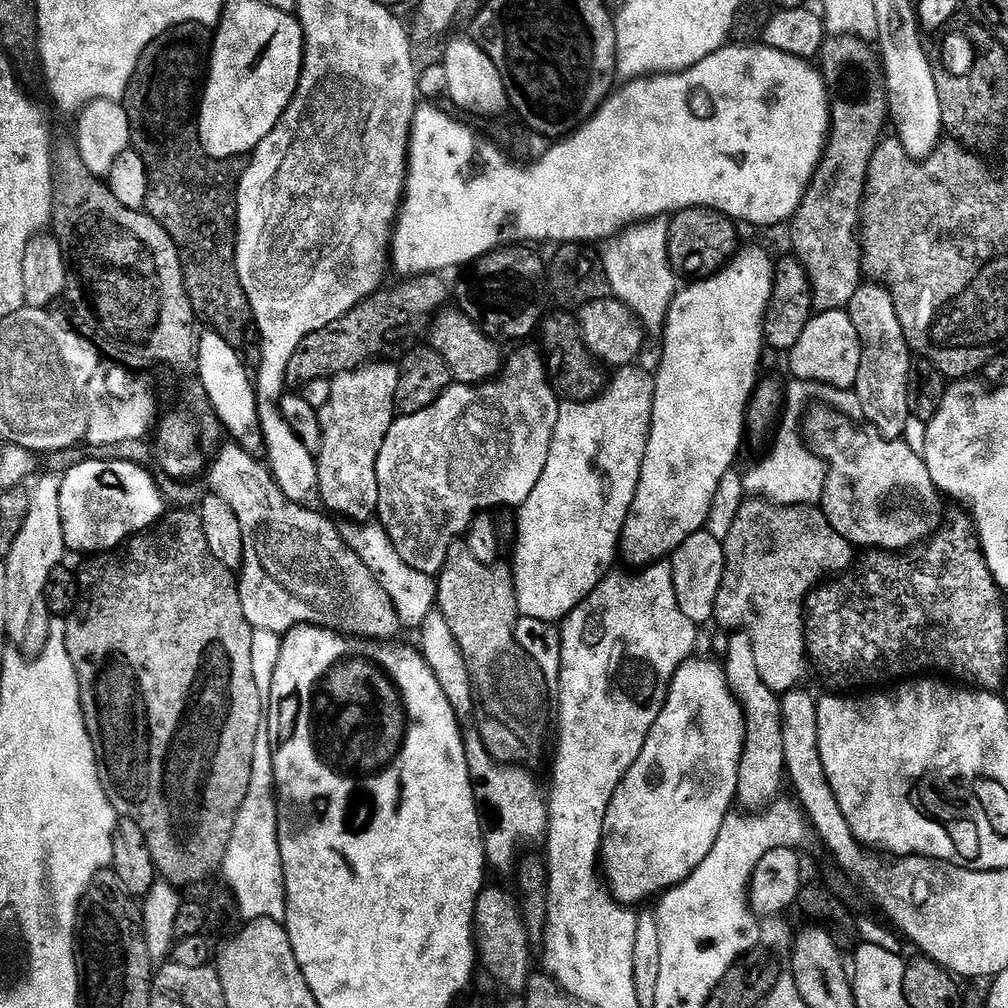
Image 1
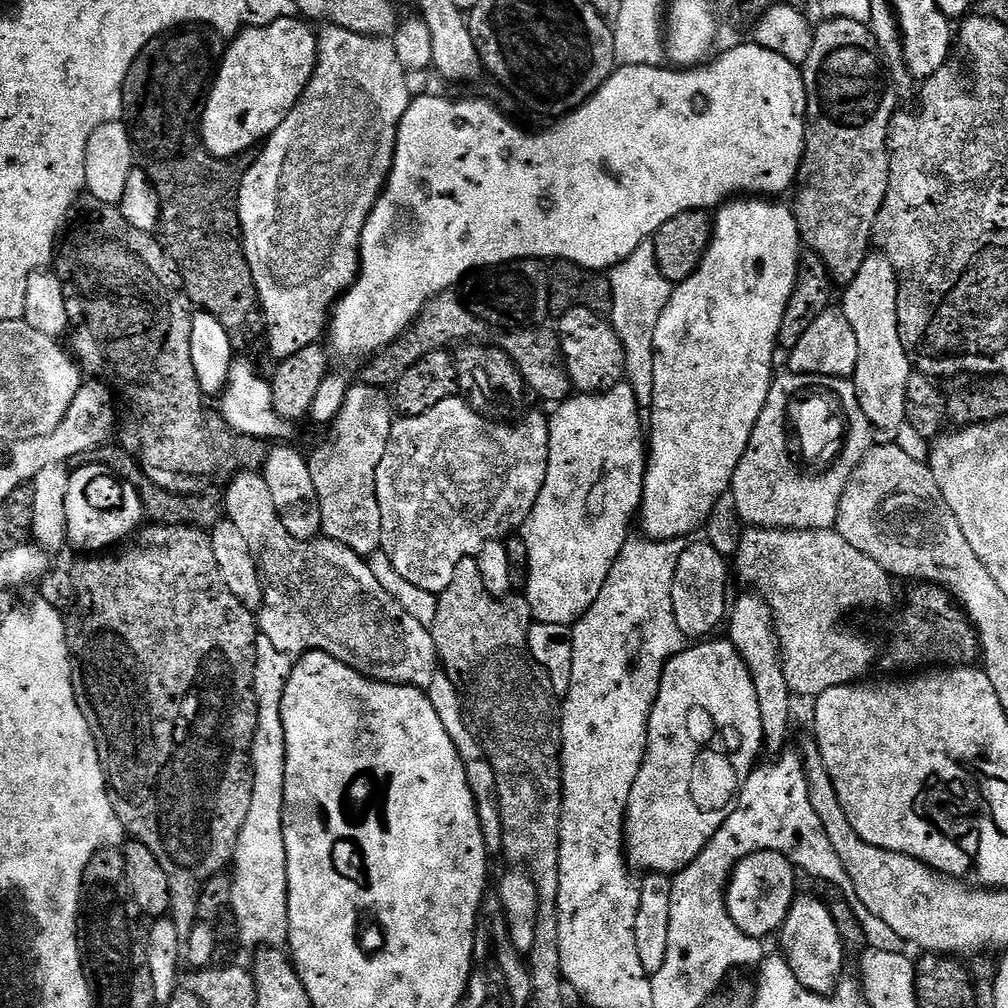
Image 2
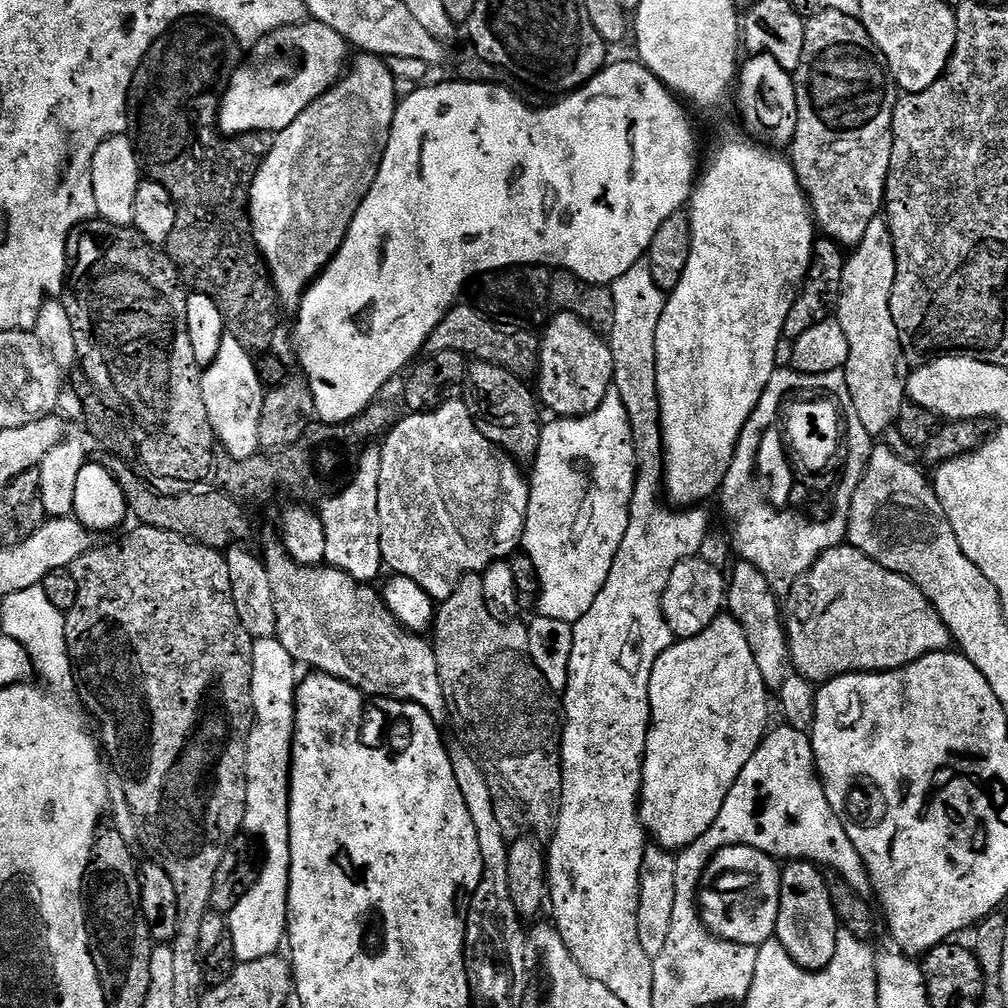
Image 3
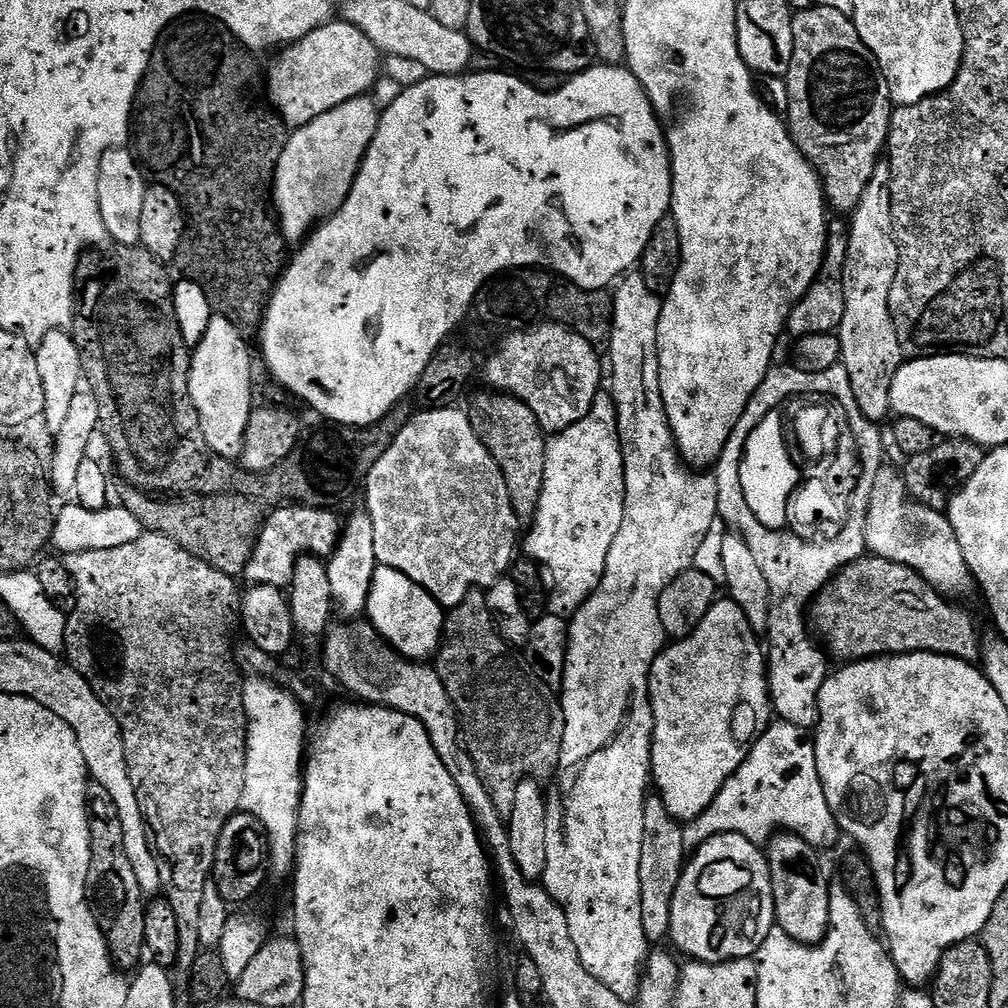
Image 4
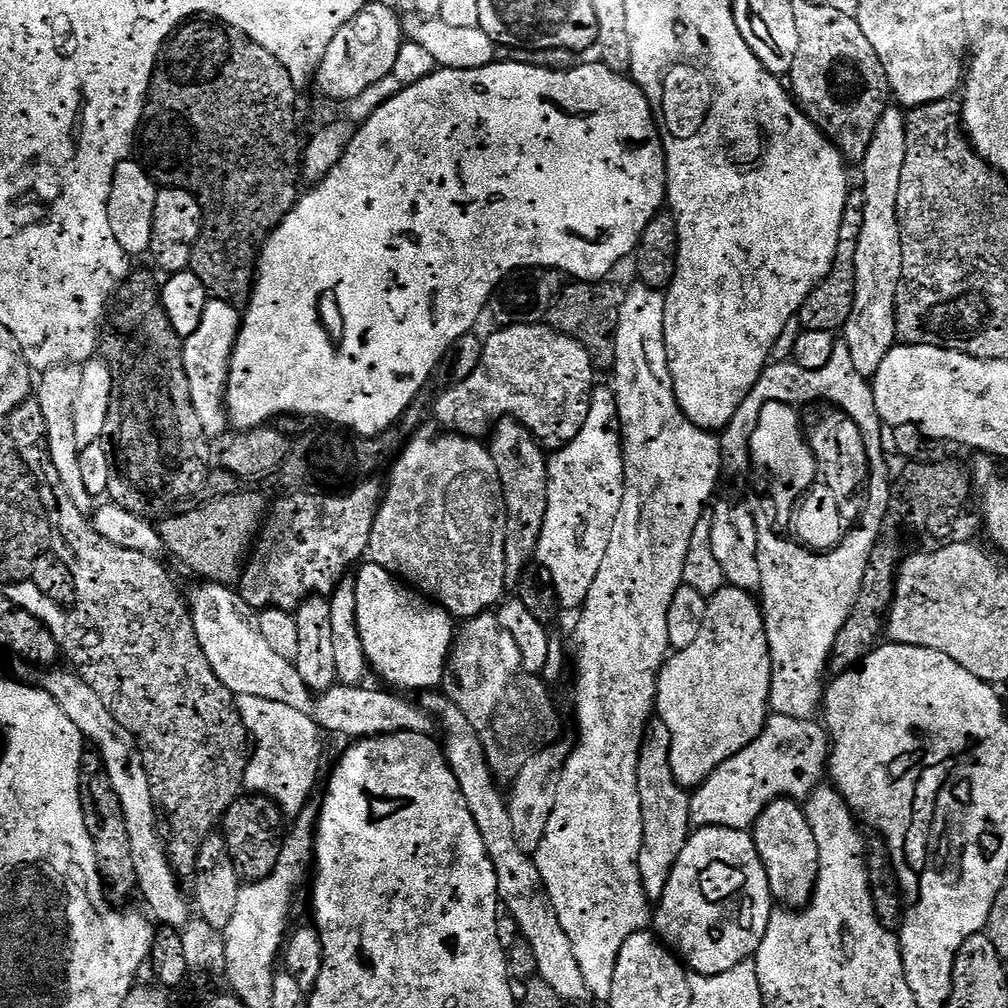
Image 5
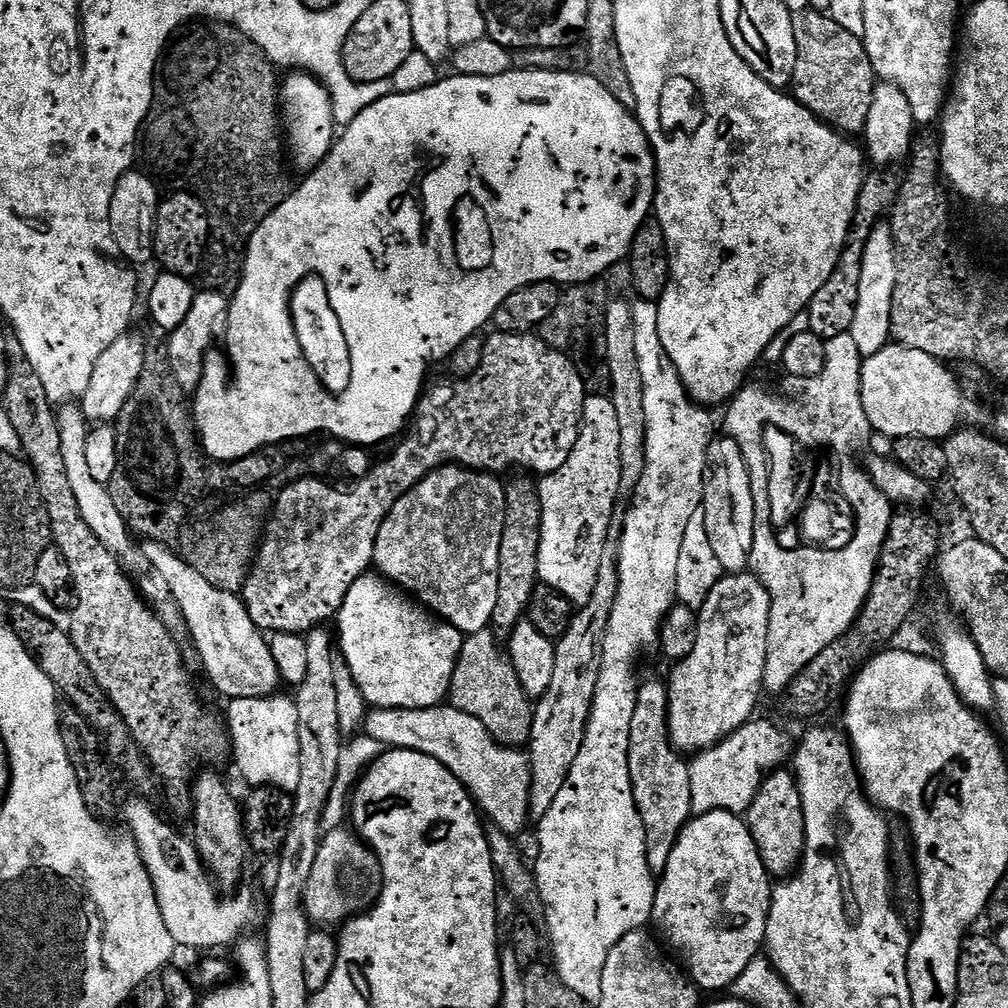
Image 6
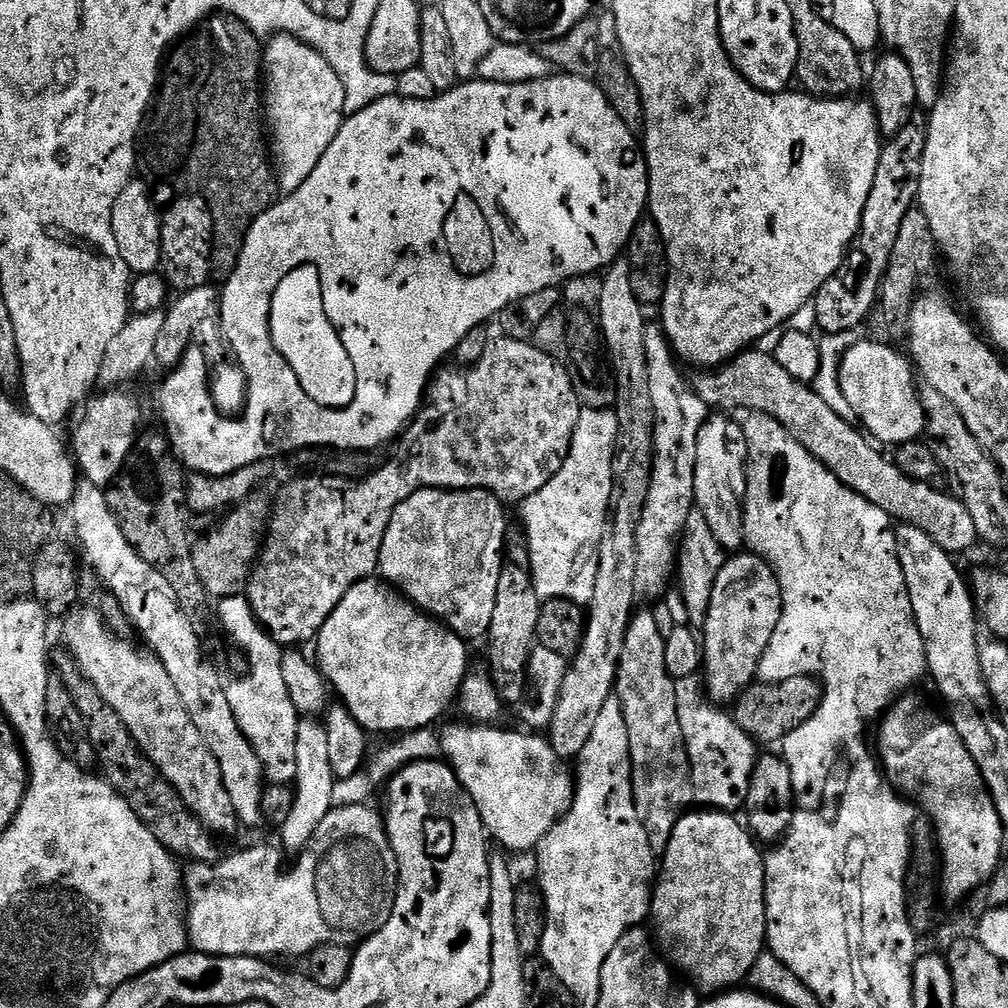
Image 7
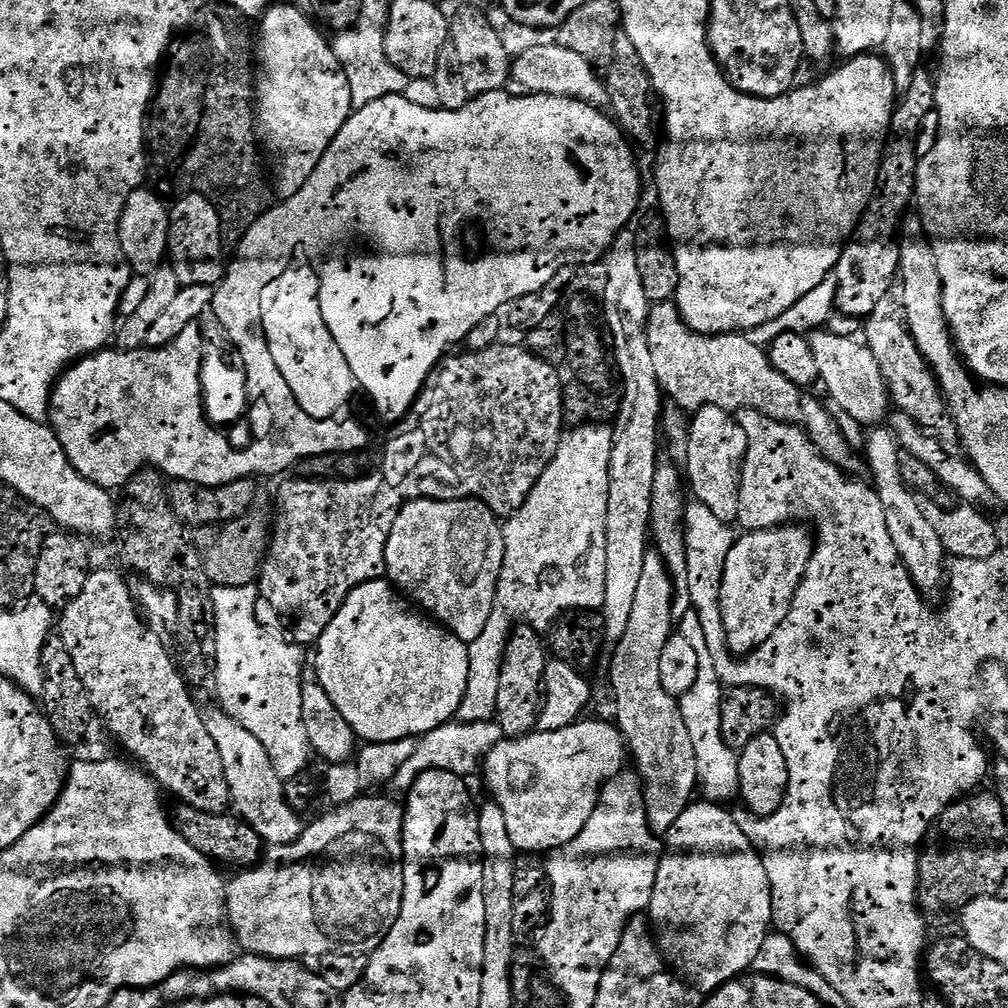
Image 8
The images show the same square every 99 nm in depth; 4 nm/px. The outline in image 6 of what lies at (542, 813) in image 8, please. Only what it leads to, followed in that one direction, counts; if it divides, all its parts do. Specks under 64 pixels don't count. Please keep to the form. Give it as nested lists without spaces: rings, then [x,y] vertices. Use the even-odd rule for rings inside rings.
[[[437,706],[435,708],[381,708],[371,709],[365,715],[365,721],[362,725],[364,734],[374,740],[387,745],[390,748],[413,748],[415,752],[430,754],[430,758],[438,758],[458,782],[464,784],[465,790],[472,795],[476,801],[477,809],[485,817],[493,820],[495,827],[506,835],[515,837],[516,832],[523,830],[527,824],[530,824],[528,807],[530,806],[530,788],[532,786],[532,763],[528,760],[527,751],[520,748],[510,748],[507,744],[500,744],[470,714],[451,706]]]

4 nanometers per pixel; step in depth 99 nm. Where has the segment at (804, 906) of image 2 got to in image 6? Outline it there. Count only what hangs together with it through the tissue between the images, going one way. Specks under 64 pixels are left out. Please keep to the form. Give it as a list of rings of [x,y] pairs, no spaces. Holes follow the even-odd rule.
[[[784,771],[771,772],[765,778],[746,813],[746,823],[754,838],[754,846],[758,846],[764,869],[772,878],[788,878],[795,873],[800,866],[800,859],[804,856],[806,842],[806,822],[800,785],[796,783],[796,777],[791,771]]]

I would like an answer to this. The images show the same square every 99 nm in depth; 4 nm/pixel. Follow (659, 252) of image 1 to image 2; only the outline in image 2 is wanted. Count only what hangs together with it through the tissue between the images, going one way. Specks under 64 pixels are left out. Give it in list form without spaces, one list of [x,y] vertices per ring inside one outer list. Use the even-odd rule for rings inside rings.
[[[645,242],[621,264],[611,269],[612,310],[610,323],[624,347],[624,375],[634,390],[634,398],[641,409],[651,409],[654,398],[654,330],[662,310],[672,297],[673,285],[658,270],[658,258],[651,242]]]

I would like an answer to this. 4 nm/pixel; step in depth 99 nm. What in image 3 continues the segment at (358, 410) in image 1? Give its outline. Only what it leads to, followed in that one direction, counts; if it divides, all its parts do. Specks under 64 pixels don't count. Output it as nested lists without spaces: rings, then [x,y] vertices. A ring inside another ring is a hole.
[[[365,447],[360,453],[360,463],[355,465],[342,491],[329,496],[318,508],[320,521],[326,530],[325,561],[361,582],[375,581],[384,564],[378,518],[378,478],[382,474],[382,458],[380,448],[372,447]]]

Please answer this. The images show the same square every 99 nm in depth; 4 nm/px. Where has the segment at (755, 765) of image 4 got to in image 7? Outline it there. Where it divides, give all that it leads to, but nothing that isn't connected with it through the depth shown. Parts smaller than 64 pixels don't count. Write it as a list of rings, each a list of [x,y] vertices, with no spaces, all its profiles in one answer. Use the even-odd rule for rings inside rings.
[[[699,675],[676,681],[676,701],[678,726],[682,726],[688,761],[692,763],[693,801],[708,810],[743,809],[758,759],[757,741],[747,736],[729,713],[727,716],[724,710],[706,702],[706,689]]]

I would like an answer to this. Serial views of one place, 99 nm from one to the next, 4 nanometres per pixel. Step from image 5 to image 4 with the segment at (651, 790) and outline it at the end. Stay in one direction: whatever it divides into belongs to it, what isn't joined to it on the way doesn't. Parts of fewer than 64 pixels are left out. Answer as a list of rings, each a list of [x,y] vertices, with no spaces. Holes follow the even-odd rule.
[[[659,794],[649,795],[645,799],[642,810],[642,862],[638,866],[638,882],[642,882],[642,930],[652,946],[659,945],[656,944],[659,940],[667,941],[670,936],[670,910],[674,906],[674,890],[682,878],[686,863],[684,830],[685,825],[674,819]]]

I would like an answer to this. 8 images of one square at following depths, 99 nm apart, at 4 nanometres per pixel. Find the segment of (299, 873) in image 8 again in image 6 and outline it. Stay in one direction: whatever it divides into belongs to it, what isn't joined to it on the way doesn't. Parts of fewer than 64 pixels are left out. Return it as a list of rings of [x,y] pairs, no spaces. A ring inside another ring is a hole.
[[[136,798],[124,808],[127,831],[134,838],[142,862],[150,874],[162,922],[170,930],[170,938],[181,948],[224,948],[235,945],[245,935],[244,927],[252,916],[252,896],[240,892],[233,900],[220,901],[217,885],[208,868],[200,860],[195,843],[175,832],[150,805],[147,799]],[[343,826],[333,832],[323,833],[318,858],[314,858],[314,870],[310,870],[310,882],[306,882],[304,891],[304,909],[308,911],[309,921],[316,926],[332,926],[328,924],[343,925],[354,916],[359,916],[372,907],[380,898],[384,889],[384,875],[376,853],[356,835],[351,827]]]

